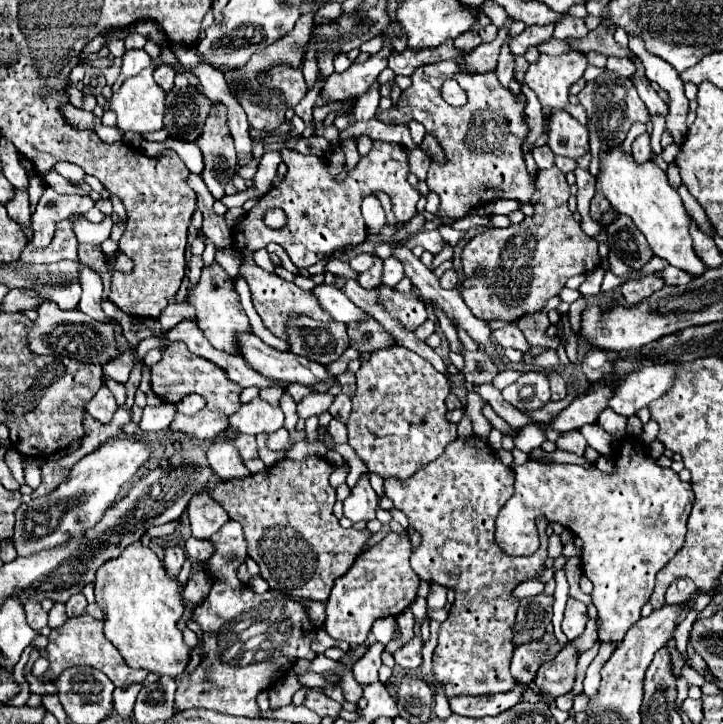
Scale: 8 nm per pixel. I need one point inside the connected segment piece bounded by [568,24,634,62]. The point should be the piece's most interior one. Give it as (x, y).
(601, 40)

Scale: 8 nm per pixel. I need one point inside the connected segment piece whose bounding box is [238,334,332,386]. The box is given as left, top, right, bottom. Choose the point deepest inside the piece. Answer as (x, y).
(276, 365)

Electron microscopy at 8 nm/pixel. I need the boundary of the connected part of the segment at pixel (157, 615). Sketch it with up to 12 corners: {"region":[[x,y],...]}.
{"region":[[136,542],[96,572],[104,634],[130,668],[190,662],[182,584]]}

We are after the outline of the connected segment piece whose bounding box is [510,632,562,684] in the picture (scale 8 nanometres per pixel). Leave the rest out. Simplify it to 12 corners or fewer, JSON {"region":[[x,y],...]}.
{"region":[[544,632],[514,650],[510,670],[520,684],[534,682],[538,668],[562,646]]}

